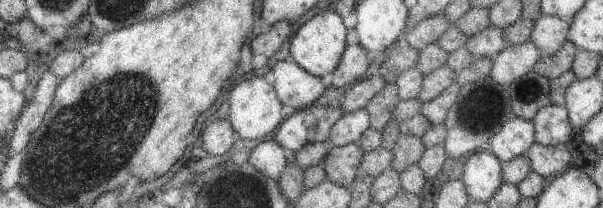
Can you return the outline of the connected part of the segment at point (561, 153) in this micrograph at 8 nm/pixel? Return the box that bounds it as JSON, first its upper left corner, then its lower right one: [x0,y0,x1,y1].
[523,142,571,177]

